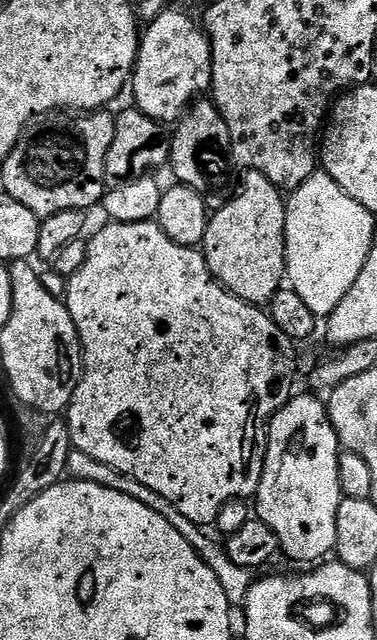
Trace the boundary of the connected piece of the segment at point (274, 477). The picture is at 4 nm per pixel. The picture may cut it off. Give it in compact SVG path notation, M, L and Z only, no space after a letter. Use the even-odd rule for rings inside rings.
M297 394L289 399L287 405L276 412L268 423L268 448L262 481L254 496L254 511L270 529L274 529L274 537L280 542L283 554L300 563L308 563L304 565L312 565L331 556L336 550L338 505L342 498L338 485L338 461L342 448L328 416L327 406L321 400L319 403L315 394L307 394Z

